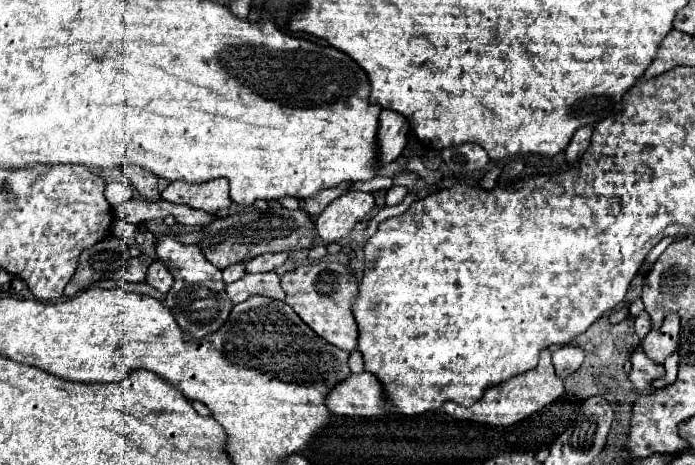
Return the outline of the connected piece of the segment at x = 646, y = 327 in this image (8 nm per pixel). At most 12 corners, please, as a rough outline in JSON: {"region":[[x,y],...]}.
{"region":[[646,311],[636,317],[634,327],[640,339],[652,329],[650,315]]}

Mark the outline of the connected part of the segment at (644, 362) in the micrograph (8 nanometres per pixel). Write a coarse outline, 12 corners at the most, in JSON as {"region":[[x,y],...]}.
{"region":[[640,345],[632,349],[630,381],[634,389],[650,387],[664,375]]}

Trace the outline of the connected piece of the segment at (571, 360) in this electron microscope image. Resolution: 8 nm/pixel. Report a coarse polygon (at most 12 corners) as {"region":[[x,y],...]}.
{"region":[[558,347],[552,353],[554,369],[562,379],[584,361],[580,347]]}

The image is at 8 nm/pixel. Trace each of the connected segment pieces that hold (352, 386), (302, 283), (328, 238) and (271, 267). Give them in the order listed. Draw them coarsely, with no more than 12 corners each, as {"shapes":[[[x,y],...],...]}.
{"shapes":[[[354,373],[326,397],[334,415],[384,415],[380,381]],[[314,261],[282,275],[284,301],[322,339],[356,349],[358,283]],[[350,191],[316,219],[328,245],[348,237],[374,207],[374,197]],[[288,251],[266,253],[246,266],[247,273],[275,271]]]}

